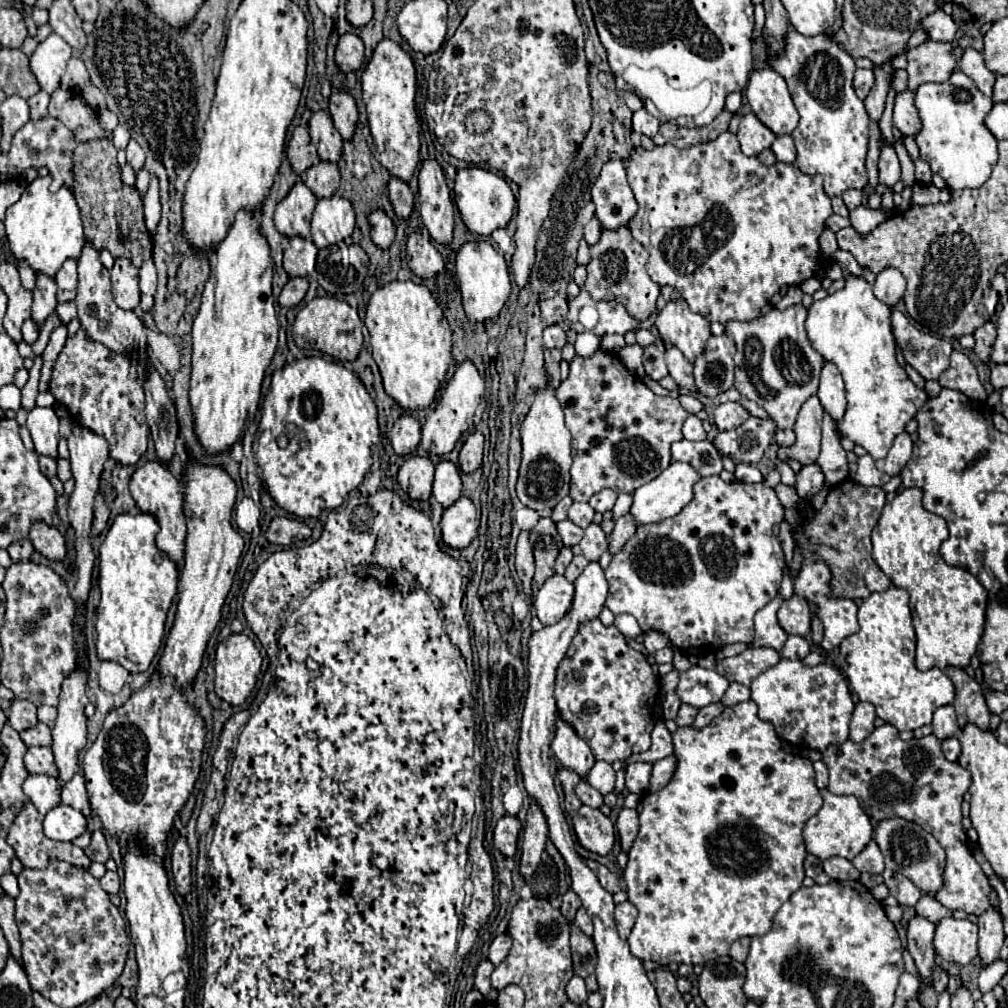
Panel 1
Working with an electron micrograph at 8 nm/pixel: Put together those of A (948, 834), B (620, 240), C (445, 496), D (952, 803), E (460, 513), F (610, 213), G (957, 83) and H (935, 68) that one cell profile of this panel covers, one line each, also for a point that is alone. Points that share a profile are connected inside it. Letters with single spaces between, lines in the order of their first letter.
A D
B
C
E
F
G
H

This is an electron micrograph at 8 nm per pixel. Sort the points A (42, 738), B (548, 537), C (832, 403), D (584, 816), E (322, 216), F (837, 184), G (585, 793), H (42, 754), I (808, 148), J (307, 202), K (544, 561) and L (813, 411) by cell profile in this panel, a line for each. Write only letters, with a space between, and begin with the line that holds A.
A
B K
C
D
E
F I
G
H
J
L

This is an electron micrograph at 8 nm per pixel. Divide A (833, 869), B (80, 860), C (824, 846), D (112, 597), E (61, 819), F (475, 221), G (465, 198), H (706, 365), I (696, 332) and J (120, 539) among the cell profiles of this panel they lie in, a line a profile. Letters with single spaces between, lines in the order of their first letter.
A
B
C
D J
E
F G
H
I

